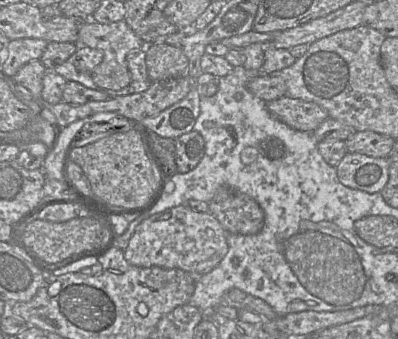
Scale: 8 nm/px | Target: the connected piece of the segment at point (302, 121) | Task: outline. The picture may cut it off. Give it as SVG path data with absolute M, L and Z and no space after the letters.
M287 96L267 102L267 108L275 118L299 131L313 132L329 118L318 104Z

